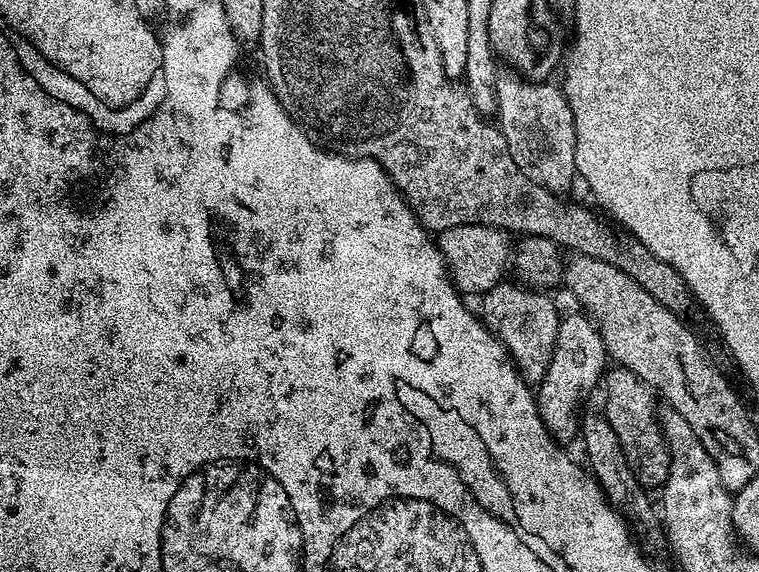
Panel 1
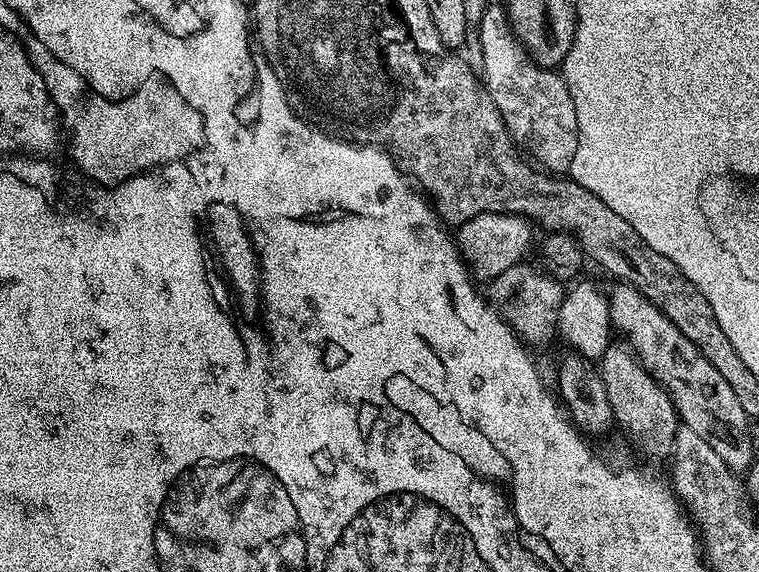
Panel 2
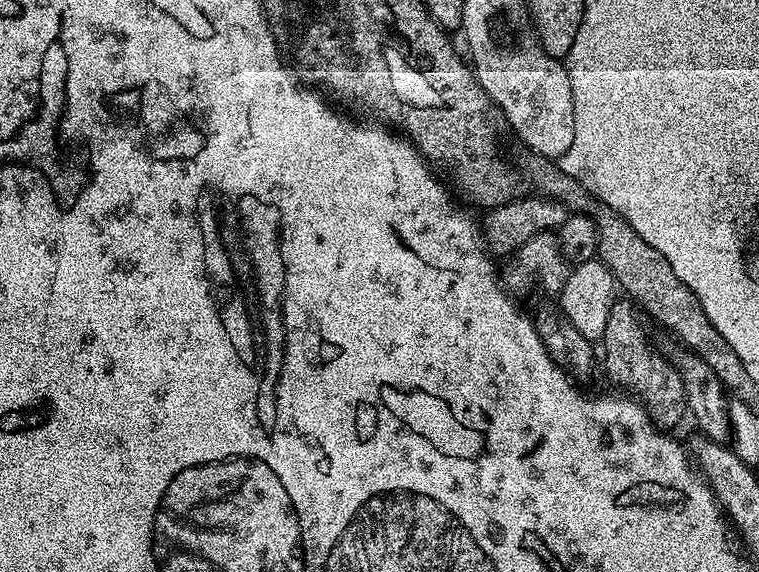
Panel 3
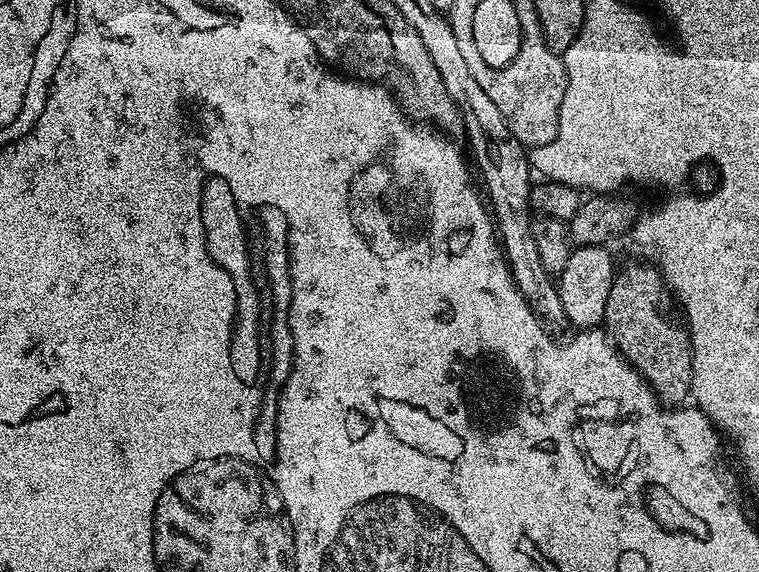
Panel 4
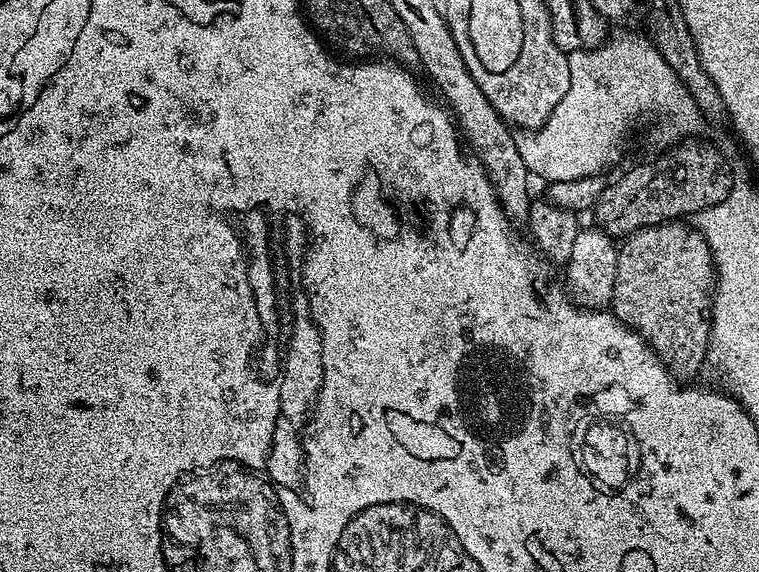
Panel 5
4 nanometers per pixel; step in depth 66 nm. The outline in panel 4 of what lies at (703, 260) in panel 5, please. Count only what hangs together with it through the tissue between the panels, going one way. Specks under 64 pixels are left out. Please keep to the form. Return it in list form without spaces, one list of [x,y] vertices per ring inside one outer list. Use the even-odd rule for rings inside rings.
[[[628,264],[613,275],[603,327],[621,356],[656,393],[661,405],[676,406],[690,396],[692,345],[689,333],[664,317],[660,303],[666,285],[659,267],[649,264]]]

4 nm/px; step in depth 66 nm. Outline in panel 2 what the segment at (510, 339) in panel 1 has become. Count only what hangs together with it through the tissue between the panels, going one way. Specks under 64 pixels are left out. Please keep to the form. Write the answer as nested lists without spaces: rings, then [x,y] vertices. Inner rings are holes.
[[[521,262],[504,270],[488,286],[490,288],[488,298],[493,307],[515,329],[517,335],[531,347],[540,346],[555,335],[565,293],[561,281],[549,273],[540,272],[528,265],[528,262]]]

